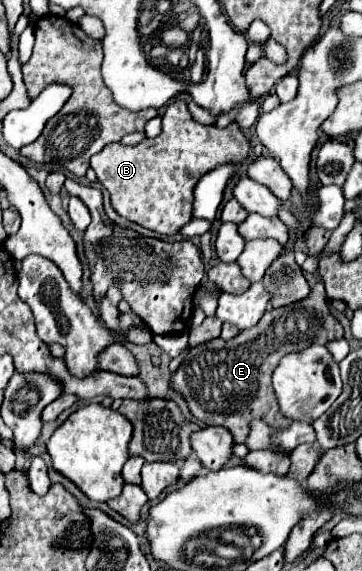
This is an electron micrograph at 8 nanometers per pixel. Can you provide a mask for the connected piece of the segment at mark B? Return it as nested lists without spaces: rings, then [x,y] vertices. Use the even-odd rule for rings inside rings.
[[[176,99],[168,105],[162,119],[162,133],[156,139],[132,147],[110,143],[92,157],[90,167],[108,189],[112,207],[118,215],[160,235],[174,235],[192,219],[192,191],[198,179],[222,163],[242,163],[248,151],[248,139],[238,125],[230,123],[224,129],[198,125],[190,117],[186,103]]]

